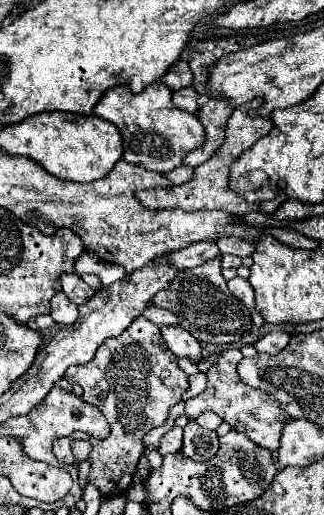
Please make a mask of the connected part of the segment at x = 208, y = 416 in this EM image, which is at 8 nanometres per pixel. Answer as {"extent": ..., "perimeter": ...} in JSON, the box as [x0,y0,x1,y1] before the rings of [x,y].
{"extent":[196,412,220,430],"perimeter":[[[204,412],[204,414],[200,414],[198,418],[196,418],[196,422],[202,426],[202,428],[208,428],[208,430],[216,430],[218,426],[220,426],[220,418],[216,416],[216,414],[212,414],[212,412]]]}

